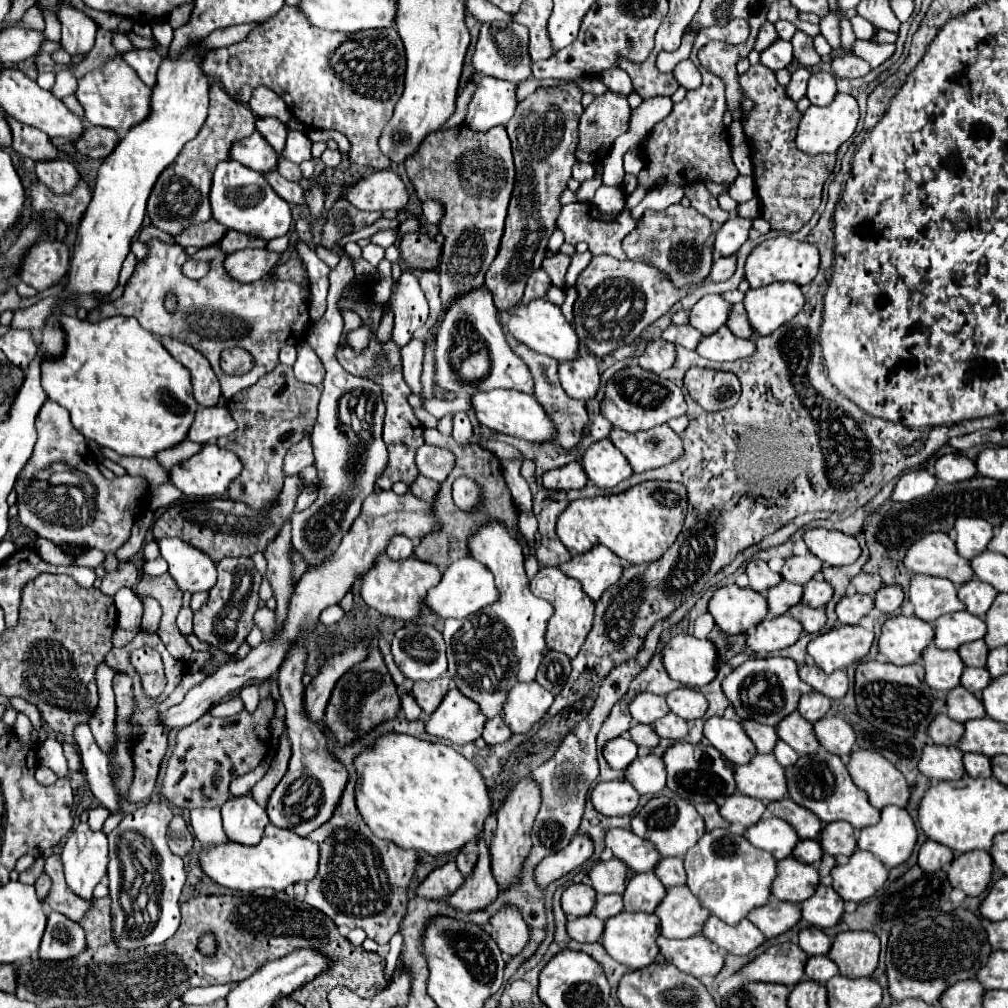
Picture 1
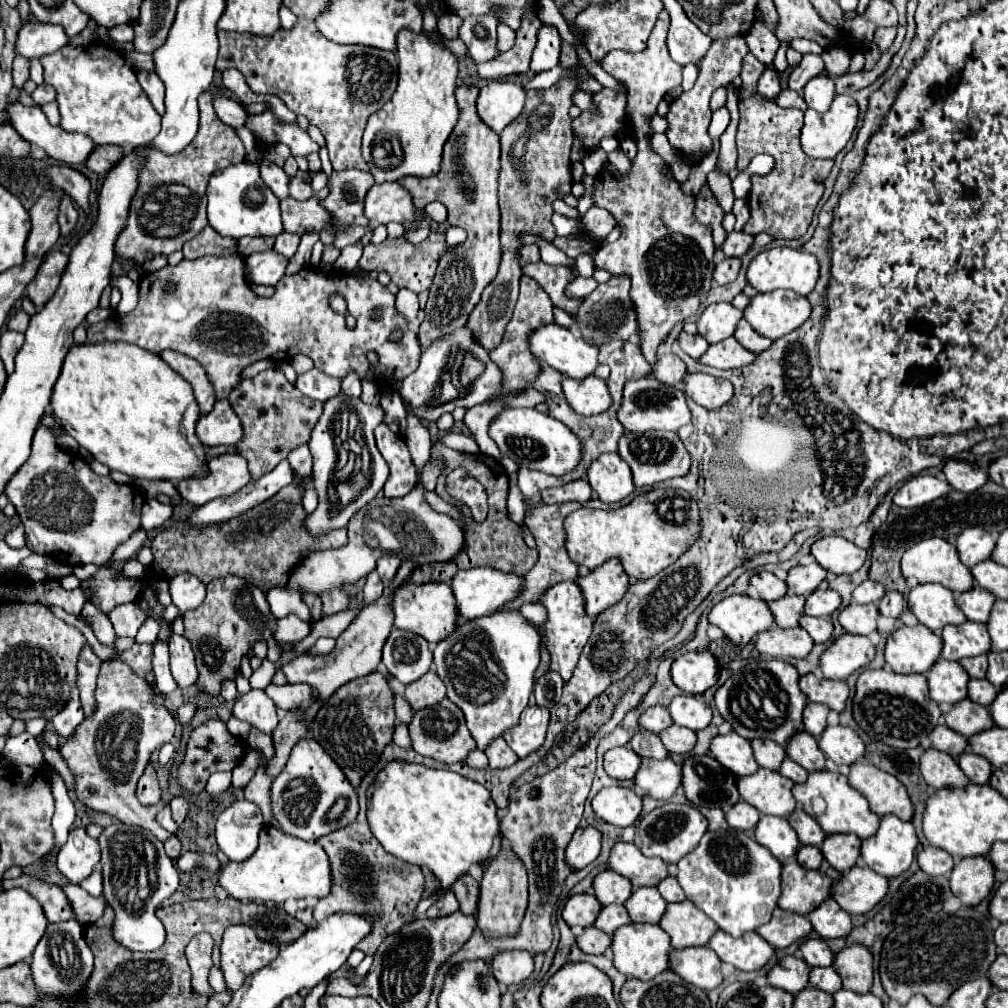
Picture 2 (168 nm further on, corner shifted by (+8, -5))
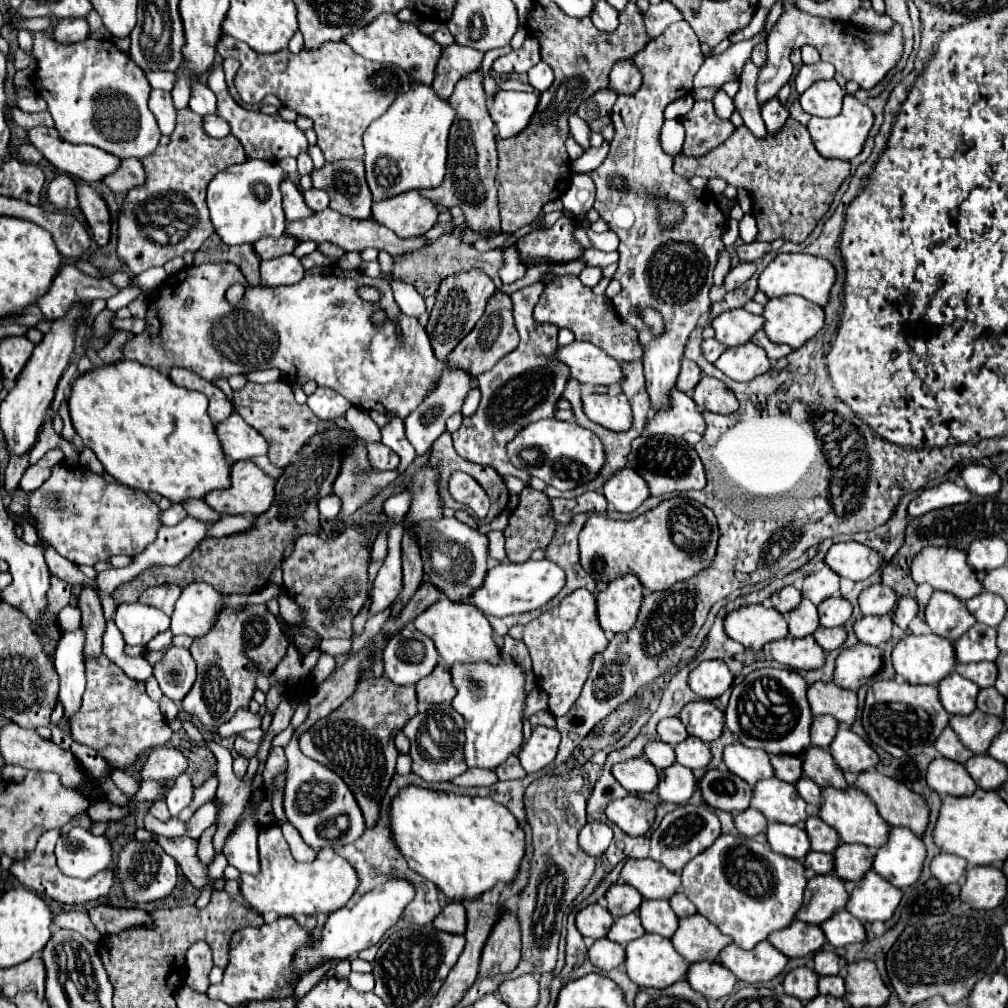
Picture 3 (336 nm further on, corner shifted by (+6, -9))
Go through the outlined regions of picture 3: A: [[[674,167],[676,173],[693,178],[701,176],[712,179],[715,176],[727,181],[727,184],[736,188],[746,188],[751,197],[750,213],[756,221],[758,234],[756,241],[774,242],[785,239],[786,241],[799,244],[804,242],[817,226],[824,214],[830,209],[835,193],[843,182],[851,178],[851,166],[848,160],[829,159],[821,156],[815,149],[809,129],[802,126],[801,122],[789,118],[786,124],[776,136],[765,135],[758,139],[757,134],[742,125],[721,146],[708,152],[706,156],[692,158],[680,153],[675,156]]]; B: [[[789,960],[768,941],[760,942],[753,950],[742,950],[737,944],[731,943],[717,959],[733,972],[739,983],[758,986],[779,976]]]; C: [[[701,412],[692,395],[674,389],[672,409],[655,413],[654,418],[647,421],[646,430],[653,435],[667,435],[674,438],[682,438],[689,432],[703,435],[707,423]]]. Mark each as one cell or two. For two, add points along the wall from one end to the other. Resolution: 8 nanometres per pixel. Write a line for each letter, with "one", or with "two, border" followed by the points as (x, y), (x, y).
A: one
B: one
C: one

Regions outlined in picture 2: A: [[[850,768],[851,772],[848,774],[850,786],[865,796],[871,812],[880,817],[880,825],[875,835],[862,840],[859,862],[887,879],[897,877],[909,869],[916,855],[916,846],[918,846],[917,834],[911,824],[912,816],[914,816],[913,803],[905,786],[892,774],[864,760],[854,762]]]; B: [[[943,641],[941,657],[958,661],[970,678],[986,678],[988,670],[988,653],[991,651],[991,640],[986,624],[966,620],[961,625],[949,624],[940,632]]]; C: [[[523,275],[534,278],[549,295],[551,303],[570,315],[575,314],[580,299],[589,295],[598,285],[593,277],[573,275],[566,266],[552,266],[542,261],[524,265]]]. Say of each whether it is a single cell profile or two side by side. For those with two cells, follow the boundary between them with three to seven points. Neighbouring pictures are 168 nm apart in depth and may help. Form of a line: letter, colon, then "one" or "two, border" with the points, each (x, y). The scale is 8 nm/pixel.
A: two, border (880, 817), (884, 813), (894, 813), (900, 819), (910, 821)
B: two, border (987, 653), (965, 656), (958, 661)
C: two, border (576, 275), (564, 288), (563, 293), (567, 297), (579, 299)

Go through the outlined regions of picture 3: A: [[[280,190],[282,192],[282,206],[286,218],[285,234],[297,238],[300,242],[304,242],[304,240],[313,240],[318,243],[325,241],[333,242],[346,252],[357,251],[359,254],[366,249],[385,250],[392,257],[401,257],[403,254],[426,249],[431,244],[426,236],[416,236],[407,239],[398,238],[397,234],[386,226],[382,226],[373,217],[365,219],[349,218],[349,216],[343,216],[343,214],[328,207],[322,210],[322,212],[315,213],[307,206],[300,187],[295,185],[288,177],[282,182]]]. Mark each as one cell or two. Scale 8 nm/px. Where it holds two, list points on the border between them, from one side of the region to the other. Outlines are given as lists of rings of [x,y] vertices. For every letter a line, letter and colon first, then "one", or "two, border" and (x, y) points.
A: two, border (315, 214), (300, 219), (286, 223)

